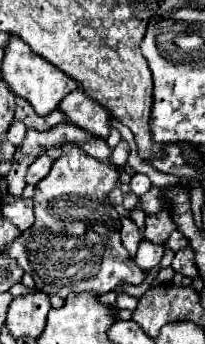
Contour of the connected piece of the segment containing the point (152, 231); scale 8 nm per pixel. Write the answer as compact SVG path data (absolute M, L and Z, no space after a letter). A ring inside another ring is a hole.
M162 210L162 212L156 212L156 214L148 214L144 238L150 240L150 242L156 242L156 244L164 244L174 228L176 228L176 224L172 222L170 212Z

